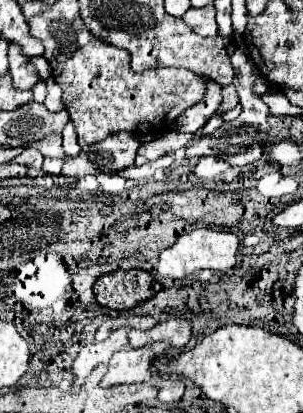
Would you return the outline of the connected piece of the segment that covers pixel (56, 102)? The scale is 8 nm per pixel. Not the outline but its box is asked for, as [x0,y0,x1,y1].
[44,79,64,113]

